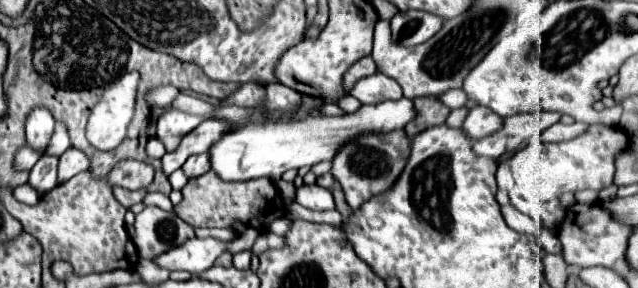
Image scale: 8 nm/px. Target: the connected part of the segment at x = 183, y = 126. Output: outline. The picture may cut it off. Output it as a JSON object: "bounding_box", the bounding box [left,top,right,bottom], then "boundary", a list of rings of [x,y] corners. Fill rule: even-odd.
{"bounding_box":[157,110,209,152],"boundary":[[[169,110],[157,122],[157,138],[165,144],[167,152],[171,152],[171,150],[175,150],[175,146],[179,146],[181,138],[187,132],[191,132],[195,126],[199,126],[205,120],[209,120],[209,118],[185,114],[181,110]]]}

